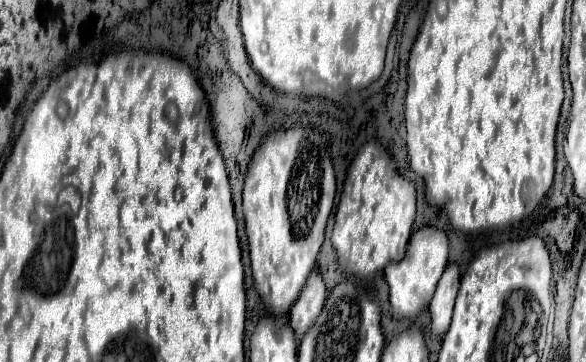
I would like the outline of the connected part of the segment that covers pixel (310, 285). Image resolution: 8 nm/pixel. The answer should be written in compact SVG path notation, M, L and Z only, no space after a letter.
M313 271L309 275L303 291L299 293L299 299L295 301L295 305L289 311L289 325L293 327L297 339L303 339L303 335L311 327L311 323L319 317L325 297L327 297L327 289L325 289L323 277L319 271Z

